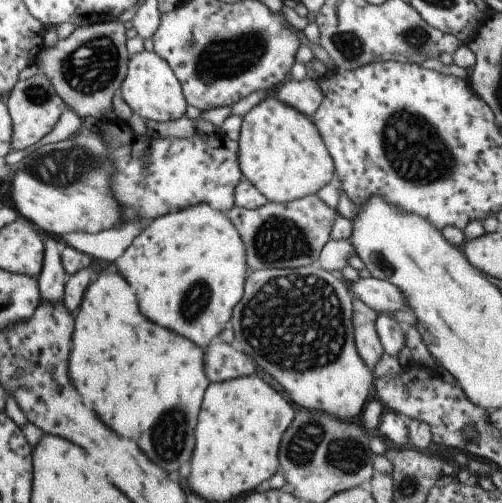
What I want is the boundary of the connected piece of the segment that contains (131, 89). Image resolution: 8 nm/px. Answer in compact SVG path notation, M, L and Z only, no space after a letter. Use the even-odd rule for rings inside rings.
M143 50L129 58L120 92L121 99L129 106L132 113L137 113L143 120L167 122L176 121L184 116L186 103L179 81L173 75L167 61L153 51Z

